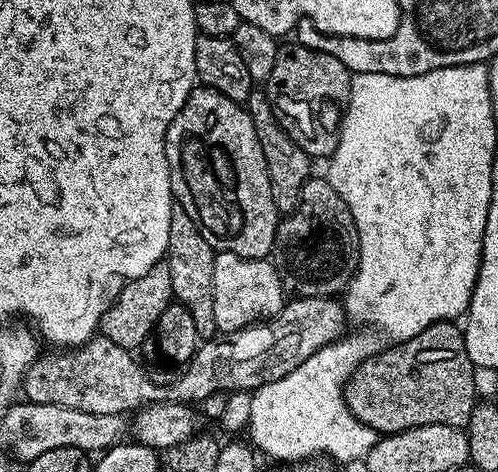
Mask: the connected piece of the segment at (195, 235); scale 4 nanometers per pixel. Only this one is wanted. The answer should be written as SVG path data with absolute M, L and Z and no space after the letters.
M178 202L171 205L169 218L169 246L165 263L169 266L169 278L173 278L173 297L178 303L184 304L193 314L193 323L197 326L200 341L212 339L217 329L213 318L213 298L211 297L211 275L216 251L201 238L201 230L197 230L197 222L185 214Z

